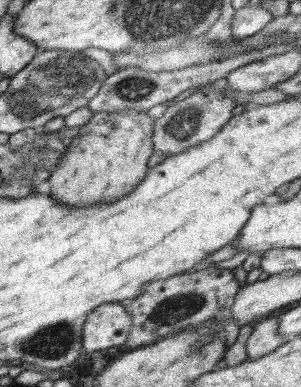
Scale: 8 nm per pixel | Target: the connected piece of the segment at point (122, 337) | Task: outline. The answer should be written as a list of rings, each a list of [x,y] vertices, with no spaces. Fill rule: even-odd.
[[[125,303],[100,304],[87,315],[83,327],[84,354],[126,344],[131,325],[131,315],[126,311]]]

